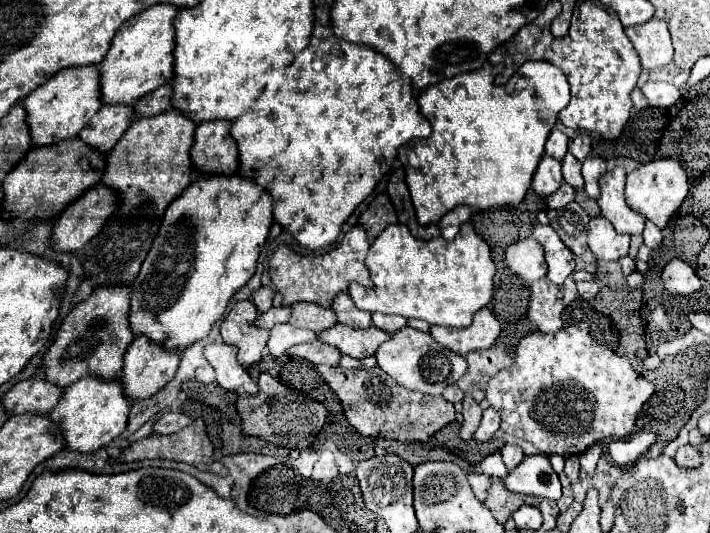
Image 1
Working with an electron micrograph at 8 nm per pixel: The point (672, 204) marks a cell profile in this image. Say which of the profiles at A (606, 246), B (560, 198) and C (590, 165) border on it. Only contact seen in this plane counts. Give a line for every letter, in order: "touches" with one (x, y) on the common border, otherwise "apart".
A: apart
B: apart
C: apart

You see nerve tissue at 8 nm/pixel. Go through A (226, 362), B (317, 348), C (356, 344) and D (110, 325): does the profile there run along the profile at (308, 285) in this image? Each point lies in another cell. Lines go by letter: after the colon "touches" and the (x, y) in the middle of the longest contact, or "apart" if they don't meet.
A: apart
B: apart
C: apart
D: apart

